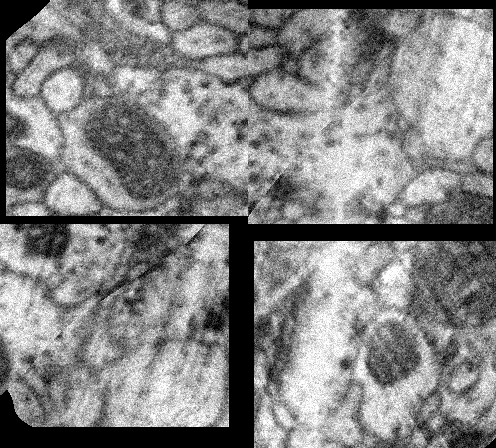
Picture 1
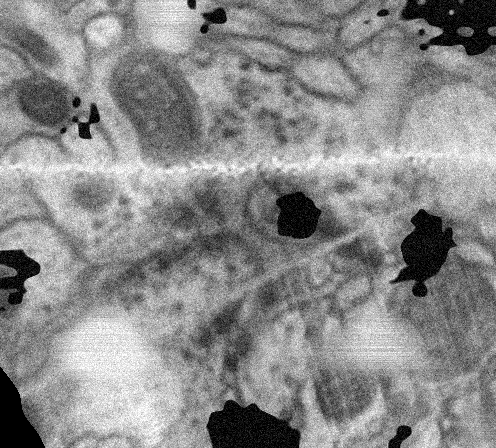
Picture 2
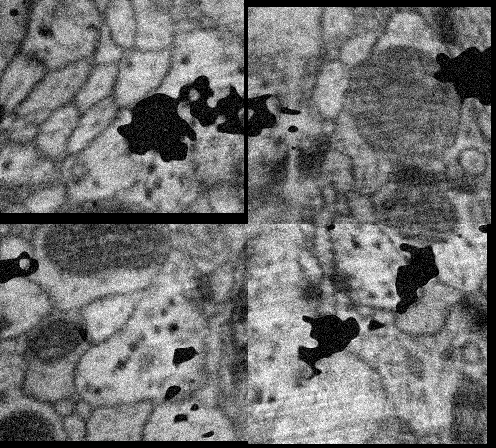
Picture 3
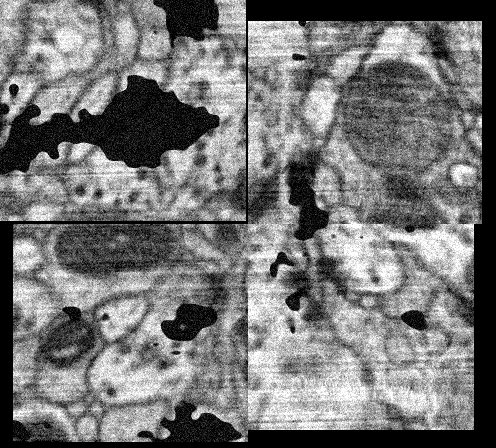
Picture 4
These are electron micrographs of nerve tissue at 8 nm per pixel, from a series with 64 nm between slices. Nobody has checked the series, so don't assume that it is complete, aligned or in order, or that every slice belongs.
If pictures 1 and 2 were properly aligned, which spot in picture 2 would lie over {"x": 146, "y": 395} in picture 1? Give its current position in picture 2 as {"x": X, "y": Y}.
{"x": 116, "y": 390}

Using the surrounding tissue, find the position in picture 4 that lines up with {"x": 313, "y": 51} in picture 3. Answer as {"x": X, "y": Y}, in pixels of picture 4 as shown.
{"x": 305, "y": 65}

